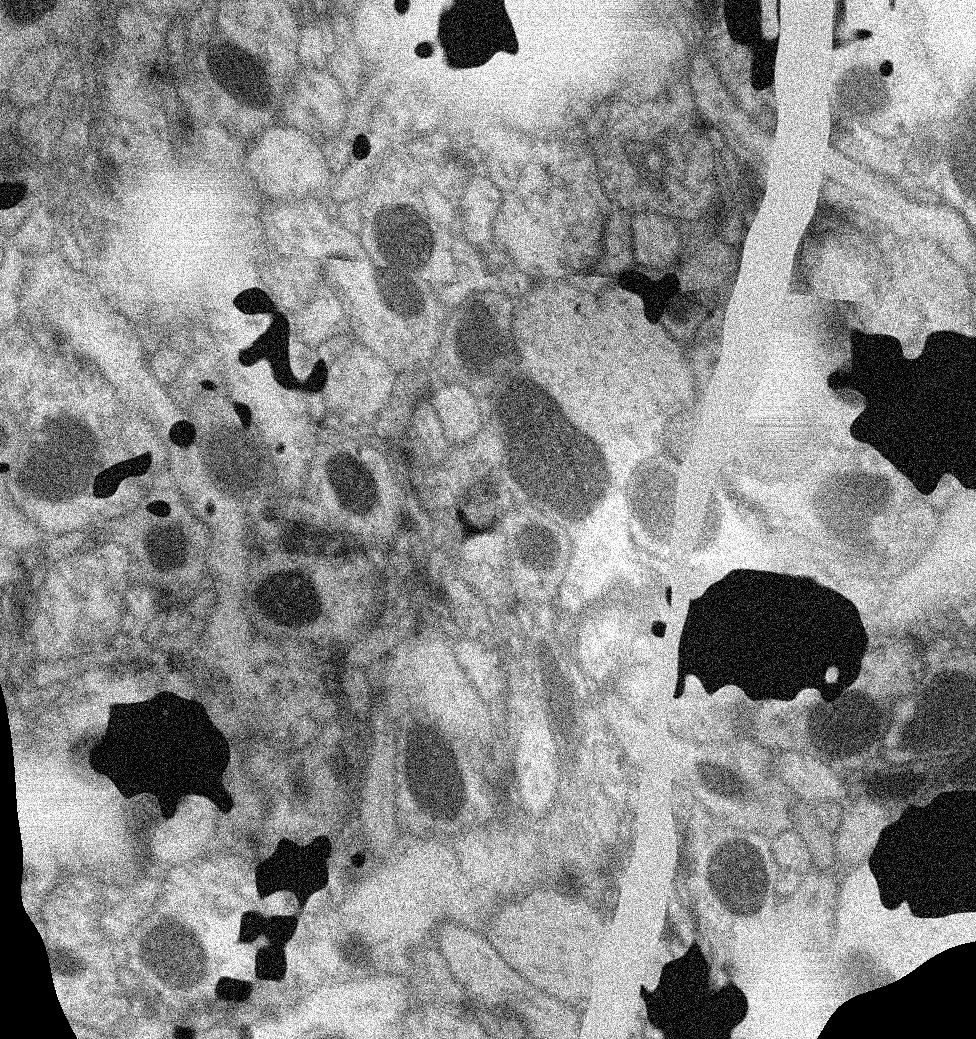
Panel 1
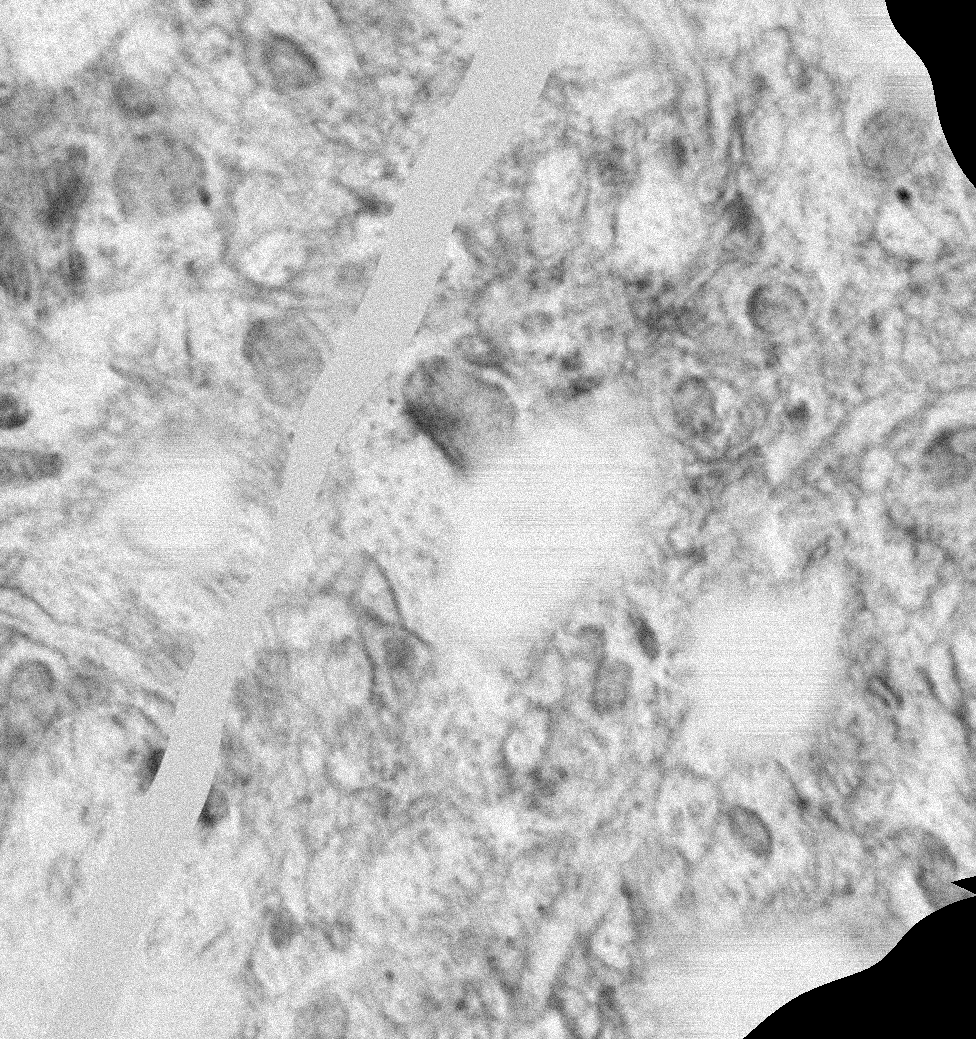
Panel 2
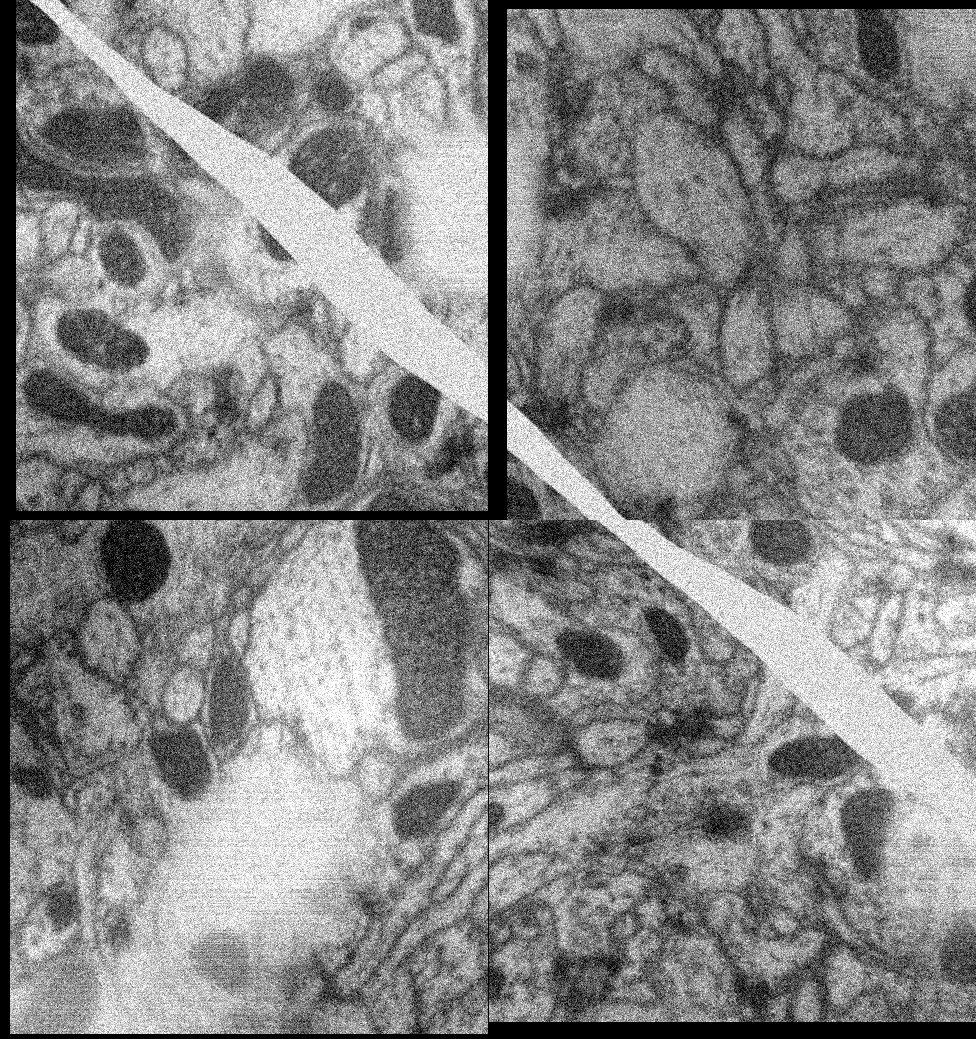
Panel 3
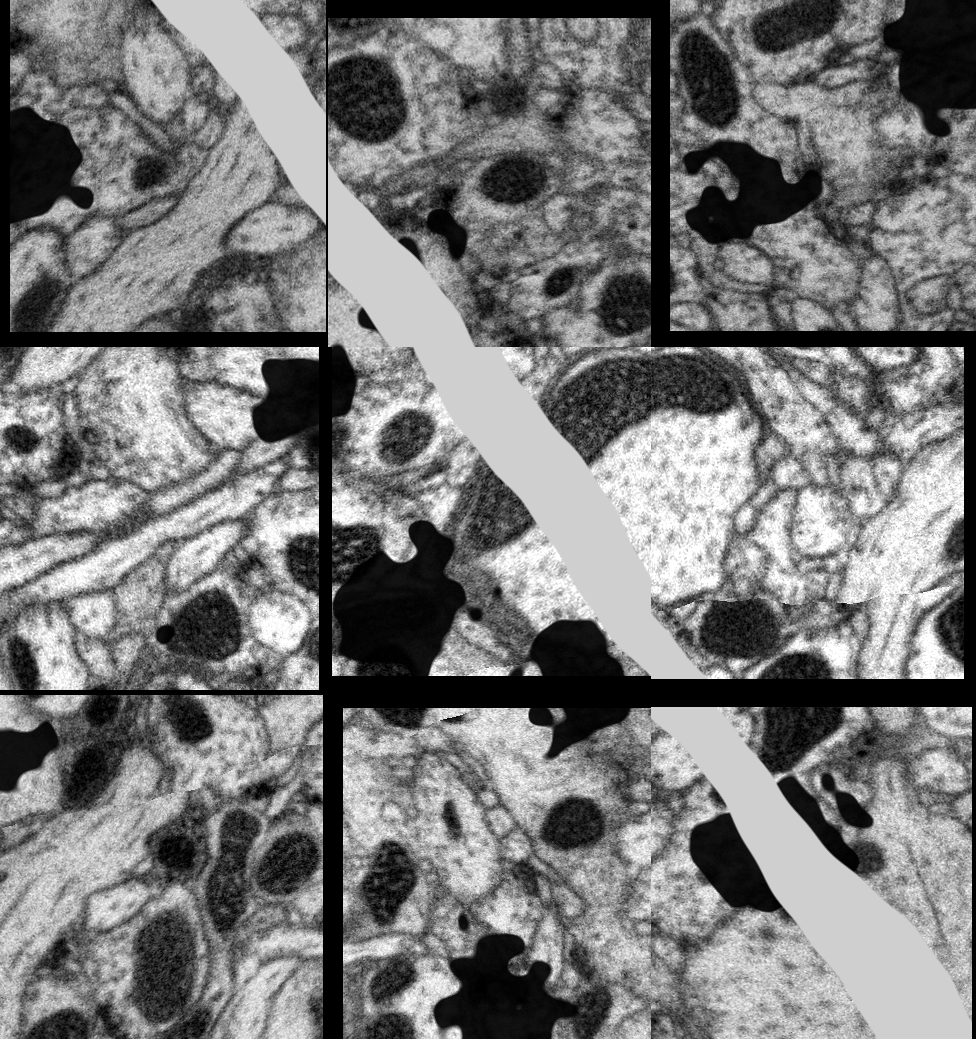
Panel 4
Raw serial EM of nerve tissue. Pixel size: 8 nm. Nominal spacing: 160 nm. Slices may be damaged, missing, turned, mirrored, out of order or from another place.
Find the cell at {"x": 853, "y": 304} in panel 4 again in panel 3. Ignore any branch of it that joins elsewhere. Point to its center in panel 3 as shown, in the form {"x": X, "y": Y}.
{"x": 506, "y": 883}

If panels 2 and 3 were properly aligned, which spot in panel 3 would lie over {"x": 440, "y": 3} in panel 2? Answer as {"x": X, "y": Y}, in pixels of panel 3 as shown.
{"x": 644, "y": 124}

